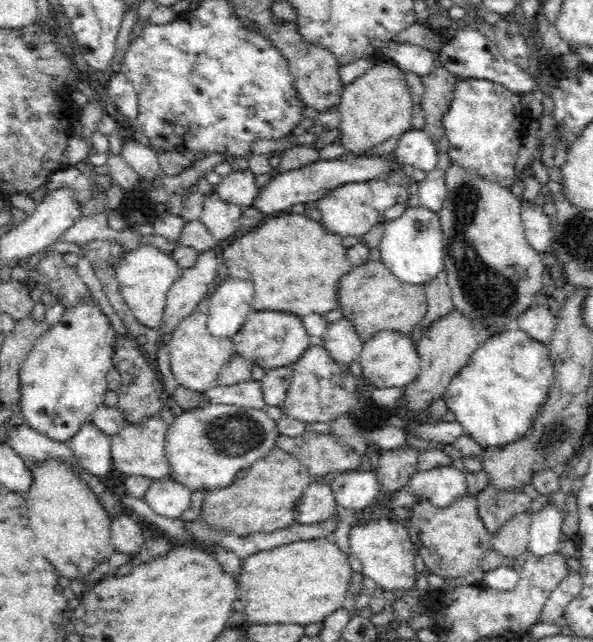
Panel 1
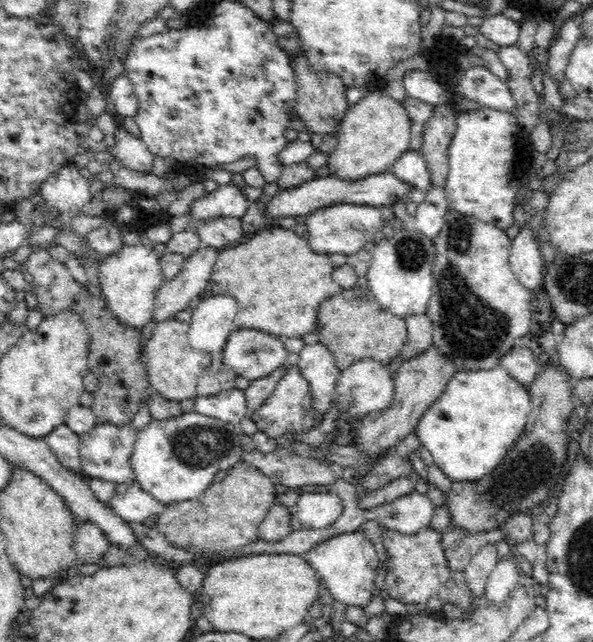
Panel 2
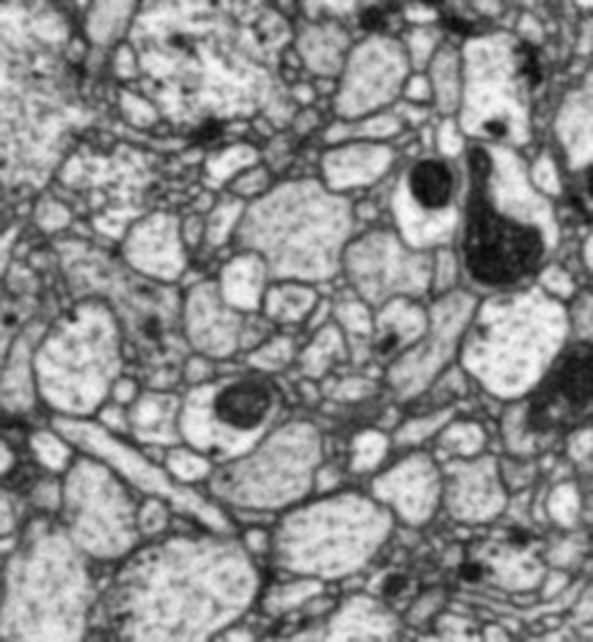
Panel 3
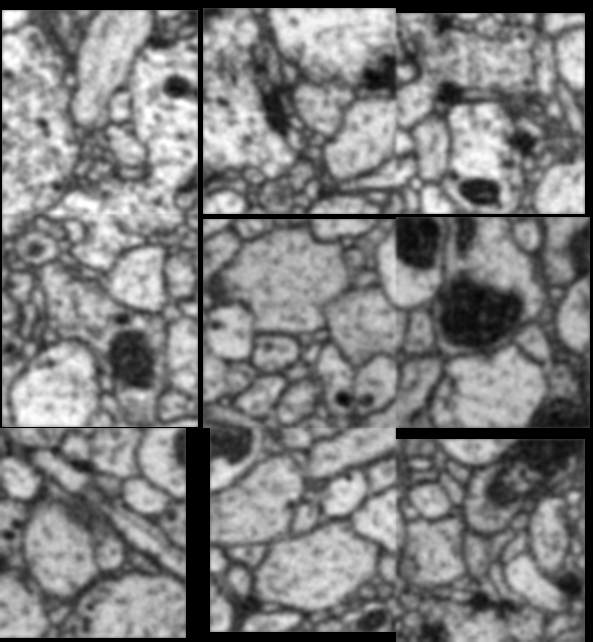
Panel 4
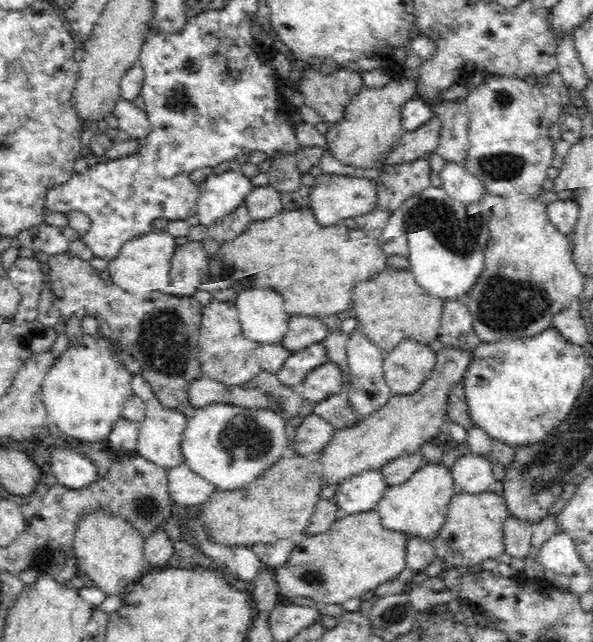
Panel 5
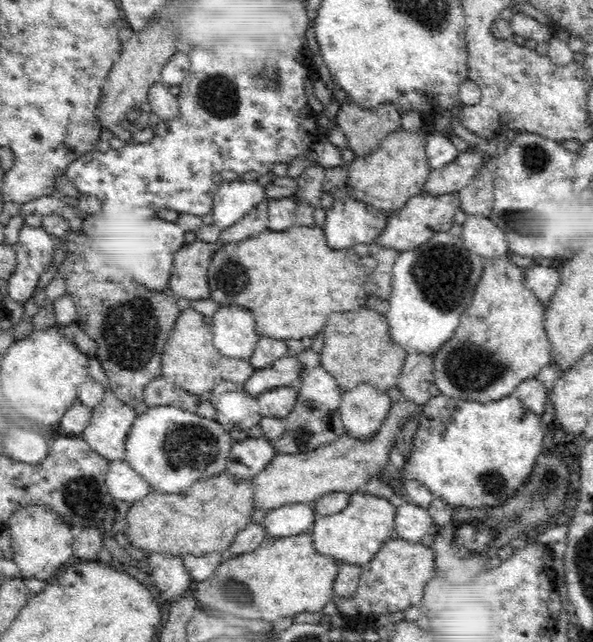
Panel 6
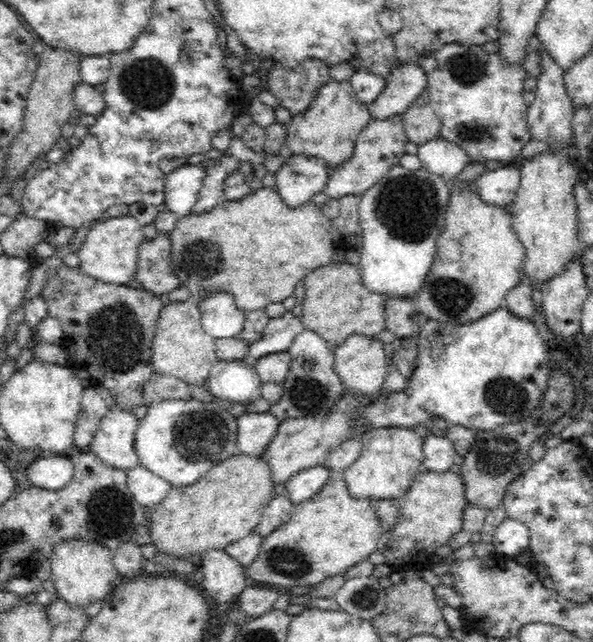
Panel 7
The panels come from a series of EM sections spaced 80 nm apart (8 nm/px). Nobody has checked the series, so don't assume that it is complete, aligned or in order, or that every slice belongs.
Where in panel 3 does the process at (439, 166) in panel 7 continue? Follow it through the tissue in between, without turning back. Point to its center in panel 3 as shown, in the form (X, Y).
(449, 141)

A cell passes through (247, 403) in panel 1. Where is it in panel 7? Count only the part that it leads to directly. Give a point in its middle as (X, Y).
(281, 332)

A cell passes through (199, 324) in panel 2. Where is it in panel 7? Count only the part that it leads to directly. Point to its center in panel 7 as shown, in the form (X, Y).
(220, 317)

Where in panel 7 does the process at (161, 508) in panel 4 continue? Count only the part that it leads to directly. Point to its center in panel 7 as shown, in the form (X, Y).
(150, 490)

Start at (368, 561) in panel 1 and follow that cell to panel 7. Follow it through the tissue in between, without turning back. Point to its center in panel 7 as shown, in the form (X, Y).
(391, 457)

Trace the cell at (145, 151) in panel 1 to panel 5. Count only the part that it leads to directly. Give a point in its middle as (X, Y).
(132, 119)

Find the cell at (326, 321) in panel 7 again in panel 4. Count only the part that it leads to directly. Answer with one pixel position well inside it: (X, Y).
(363, 323)

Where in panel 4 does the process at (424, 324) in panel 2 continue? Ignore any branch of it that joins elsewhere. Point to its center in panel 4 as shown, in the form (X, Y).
(420, 341)

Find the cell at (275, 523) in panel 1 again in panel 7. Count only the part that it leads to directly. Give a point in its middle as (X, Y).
(226, 505)

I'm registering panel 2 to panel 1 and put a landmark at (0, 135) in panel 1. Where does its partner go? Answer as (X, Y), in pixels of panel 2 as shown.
(1, 125)

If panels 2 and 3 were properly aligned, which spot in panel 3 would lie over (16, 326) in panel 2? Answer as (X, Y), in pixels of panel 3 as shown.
(50, 305)

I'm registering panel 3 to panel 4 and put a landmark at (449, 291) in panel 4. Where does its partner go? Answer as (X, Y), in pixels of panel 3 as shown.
(468, 237)

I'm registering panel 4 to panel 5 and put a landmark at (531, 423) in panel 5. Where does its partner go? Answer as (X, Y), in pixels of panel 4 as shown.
(487, 449)

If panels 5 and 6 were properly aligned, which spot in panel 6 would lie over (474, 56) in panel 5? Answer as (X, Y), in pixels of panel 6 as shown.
(515, 111)

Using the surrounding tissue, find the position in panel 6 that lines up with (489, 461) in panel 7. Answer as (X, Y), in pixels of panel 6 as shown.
(460, 545)

